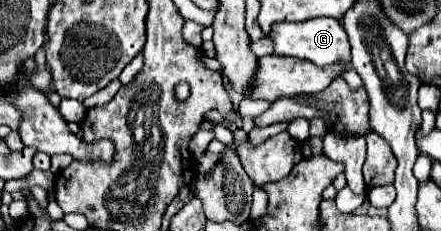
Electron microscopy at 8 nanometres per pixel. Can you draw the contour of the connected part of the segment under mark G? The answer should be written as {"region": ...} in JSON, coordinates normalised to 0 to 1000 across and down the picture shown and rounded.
{"region":[[[710,78],[710,87],[678,95],[678,104],[660,104],[660,95],[624,104],[619,139],[610,156],[624,190],[624,234],[633,234],[633,242],[687,251],[719,286],[746,286],[760,268],[796,277],[796,199],[791,199],[782,121],[760,78]]]}

